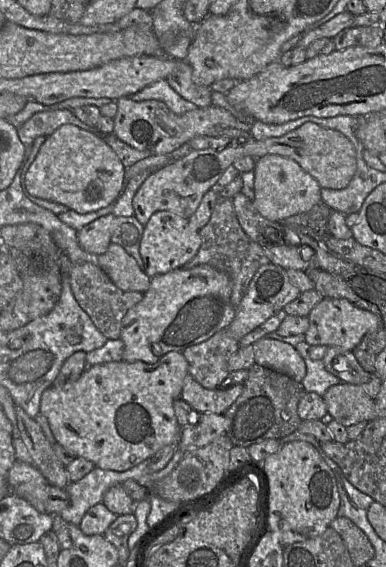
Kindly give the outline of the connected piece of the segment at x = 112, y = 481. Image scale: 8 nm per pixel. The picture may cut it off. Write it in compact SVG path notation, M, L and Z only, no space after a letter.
M148 460L126 471L103 470L95 467L91 472L76 482L70 482L64 489L70 498L70 504L59 515L66 522L80 525L84 514L92 506L102 503L105 492L112 486L133 479L137 481L148 474Z

